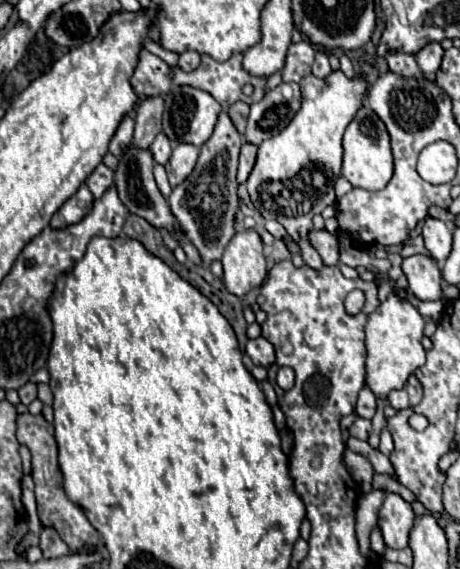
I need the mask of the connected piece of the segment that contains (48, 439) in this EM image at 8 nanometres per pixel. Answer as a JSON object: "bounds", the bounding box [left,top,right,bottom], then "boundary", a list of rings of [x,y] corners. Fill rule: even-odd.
{"bounds":[18,415,100,551],"boundary":[[[18,415],[18,441],[26,443],[30,453],[32,453],[32,479],[36,483],[36,501],[38,501],[38,515],[42,525],[52,525],[60,537],[64,539],[64,543],[70,547],[70,551],[82,551],[92,549],[100,543],[100,535],[98,531],[90,525],[90,521],[86,519],[84,511],[74,505],[62,489],[62,473],[58,469],[58,461],[56,461],[56,441],[54,441],[54,427],[44,421],[42,415]]]}

